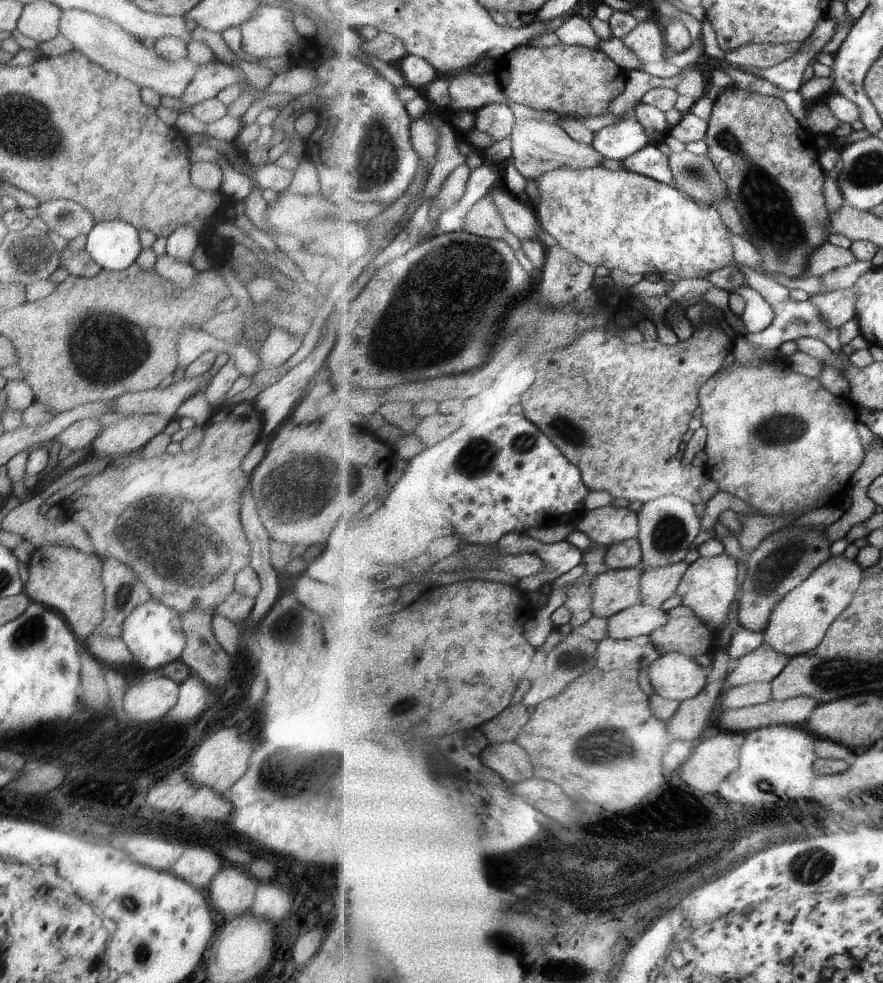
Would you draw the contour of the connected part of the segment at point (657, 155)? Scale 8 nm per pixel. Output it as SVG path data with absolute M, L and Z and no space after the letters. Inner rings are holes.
M651 142L646 148L642 148L635 155L621 162L624 164L624 169L664 181L680 189L672 170L670 155L664 154L664 150L660 150L656 142Z

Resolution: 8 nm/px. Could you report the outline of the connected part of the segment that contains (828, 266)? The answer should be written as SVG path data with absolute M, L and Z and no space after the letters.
M828 241L820 246L816 254L812 256L808 276L826 276L832 270L838 270L848 264L856 264L856 261L858 258L851 248L839 247Z

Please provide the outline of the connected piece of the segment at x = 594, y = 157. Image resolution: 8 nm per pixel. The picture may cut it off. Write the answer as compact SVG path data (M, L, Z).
M540 118L518 119L514 138L514 157L517 160L517 168L526 179L538 182L544 178L544 174L558 170L558 168L586 169L600 167L604 155L598 152L594 145L580 144L573 136L570 136L566 130L552 124L548 120Z

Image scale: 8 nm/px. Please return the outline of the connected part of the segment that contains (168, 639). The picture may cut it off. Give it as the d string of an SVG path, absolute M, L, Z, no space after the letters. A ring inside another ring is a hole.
M154 598L136 606L128 614L128 618L120 626L120 636L135 660L140 662L142 670L146 672L163 668L174 660L180 661L182 650L186 646L180 613Z

